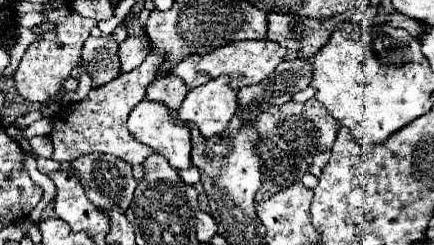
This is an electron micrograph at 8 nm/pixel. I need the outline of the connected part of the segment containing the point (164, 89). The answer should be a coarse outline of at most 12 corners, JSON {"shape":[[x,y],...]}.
{"shape":[[180,77],[150,83],[148,99],[176,111],[186,97]]}

